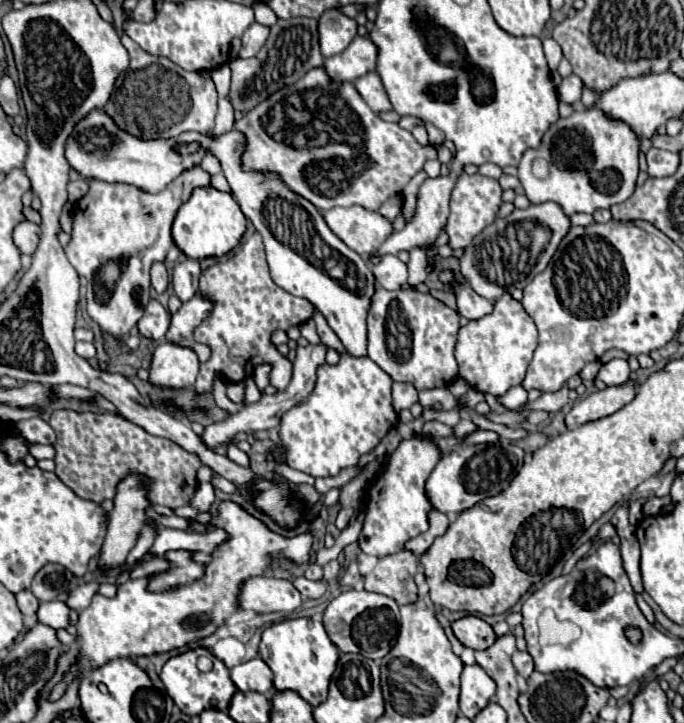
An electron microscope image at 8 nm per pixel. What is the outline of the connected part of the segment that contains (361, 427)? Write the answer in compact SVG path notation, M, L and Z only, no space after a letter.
M347 351L341 353L337 365L319 365L315 389L305 401L289 409L279 423L279 439L285 447L285 463L311 477L335 477L345 467L355 467L359 457L377 447L387 431L397 423L397 413L391 403L391 377L379 369L369 357L351 357Z

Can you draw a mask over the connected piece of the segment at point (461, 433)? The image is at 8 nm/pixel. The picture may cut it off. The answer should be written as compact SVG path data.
M463 417L455 427L453 427L453 435L455 437L465 437L465 435L469 435L469 433L475 433L477 431L477 427L473 425L473 421L469 419L469 417Z

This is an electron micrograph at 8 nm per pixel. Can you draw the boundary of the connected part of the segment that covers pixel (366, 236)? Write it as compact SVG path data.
M333 207L323 211L323 217L331 231L361 257L375 253L379 245L393 233L391 221L387 221L379 211L353 207Z

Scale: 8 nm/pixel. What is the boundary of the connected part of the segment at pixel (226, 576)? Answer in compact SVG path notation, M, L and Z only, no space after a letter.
M223 501L219 505L219 513L213 515L211 525L221 527L229 533L229 539L213 551L213 561L207 563L205 577L197 579L187 587L179 587L173 591L163 593L149 593L147 591L147 577L133 579L119 585L117 595L113 599L95 595L91 605L79 613L79 651L81 651L81 665L73 667L71 673L53 689L51 699L59 699L67 685L73 681L75 675L81 673L83 661L89 661L91 667L105 665L117 657L139 657L139 655L153 655L165 653L197 639L211 635L227 617L237 611L237 595L241 583L255 575L265 575L271 563L279 557L285 557L297 565L311 561L311 541L309 533L297 535L293 539L285 539L265 527L263 521L245 513L237 503Z

